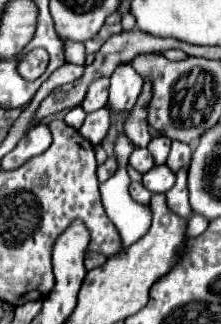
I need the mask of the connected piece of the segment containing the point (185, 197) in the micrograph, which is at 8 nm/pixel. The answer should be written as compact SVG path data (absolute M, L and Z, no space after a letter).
M181 168L177 172L175 186L167 192L167 206L171 212L179 214L181 218L187 218L191 214L189 206L189 192L187 192L187 168Z

